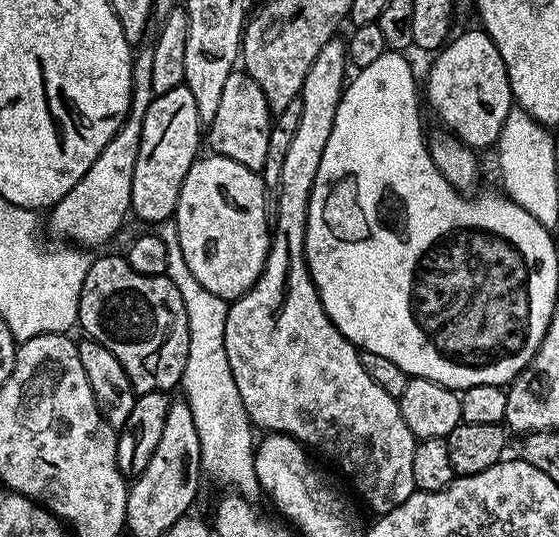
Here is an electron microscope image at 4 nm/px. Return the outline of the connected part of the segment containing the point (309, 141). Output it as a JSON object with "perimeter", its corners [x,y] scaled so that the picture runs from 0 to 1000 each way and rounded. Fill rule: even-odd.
{"perimeter":[[[599,65],[587,80],[580,80],[578,91],[572,93],[572,102],[565,102],[565,117],[558,117],[551,140],[544,140],[544,155],[537,175],[544,201],[537,214],[537,229],[530,235],[530,244],[522,251],[522,266],[515,272],[515,283],[508,289],[508,311],[501,317],[501,341],[494,354],[494,365],[497,365],[497,406],[492,412],[488,406],[487,412],[487,439],[483,443],[479,482],[472,490],[472,505],[465,512],[465,520],[458,520],[454,533],[433,553],[424,553],[422,559],[410,562],[408,594],[401,601],[401,654],[408,654],[408,683],[415,683],[415,706],[422,706],[422,728],[429,728],[429,743],[436,750],[440,769],[447,775],[449,786],[463,801],[469,797],[469,803],[512,806],[515,812],[540,823],[542,829],[556,838],[571,836],[580,849],[597,851],[599,862],[626,886],[626,896],[633,901],[635,914],[671,948],[671,957],[682,959],[701,952],[708,944],[716,944],[723,937],[723,929],[730,929],[744,916],[737,881],[737,855],[744,816],[730,795],[730,788],[723,788],[723,780],[712,764],[708,741],[694,736],[694,728],[683,726],[682,721],[673,721],[673,713],[665,713],[665,706],[658,706],[658,691],[651,691],[651,683],[640,667],[642,652],[601,611],[594,601],[594,594],[587,594],[587,587],[576,570],[576,559],[569,555],[569,544],[555,518],[555,499],[547,495],[547,469],[544,467],[547,410],[551,408],[551,378],[558,363],[558,341],[565,333],[565,318],[572,318],[572,294],[580,291],[580,274],[587,266],[587,251],[594,251],[594,229],[601,229],[601,199],[612,188],[612,169],[623,151],[619,128],[623,130],[619,80],[610,67]]]}

